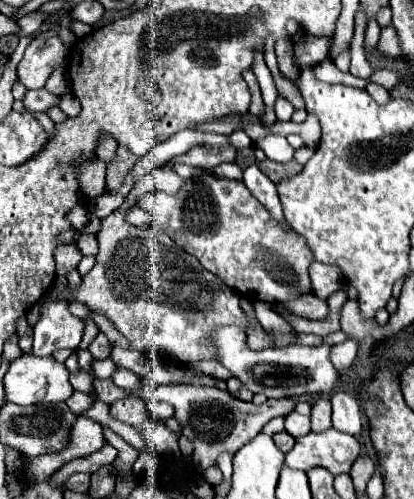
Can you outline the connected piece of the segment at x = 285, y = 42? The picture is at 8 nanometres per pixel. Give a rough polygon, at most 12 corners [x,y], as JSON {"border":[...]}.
{"border":[[289,39],[275,43],[279,71],[293,83],[299,71],[293,65],[293,43]]}

